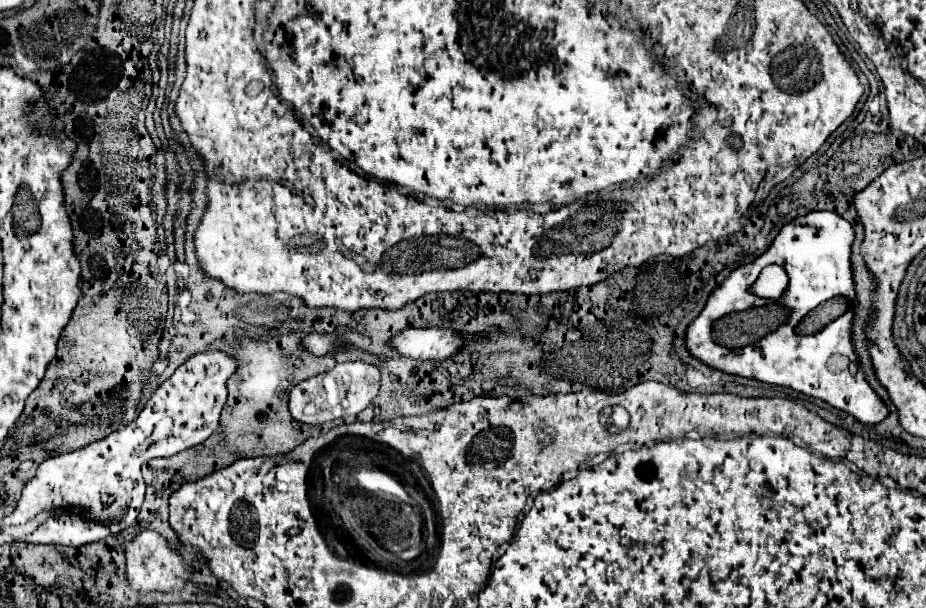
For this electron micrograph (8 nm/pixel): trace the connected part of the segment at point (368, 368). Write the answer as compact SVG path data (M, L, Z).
M346 361L336 365L334 369L304 379L288 393L288 409L290 415L306 425L324 425L348 415L358 415L366 409L380 389L380 371L378 367L364 361Z

